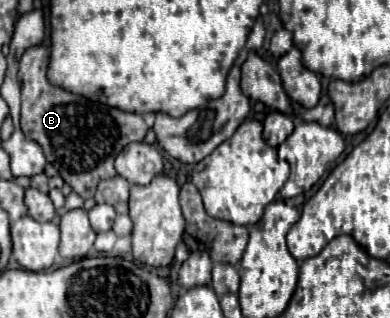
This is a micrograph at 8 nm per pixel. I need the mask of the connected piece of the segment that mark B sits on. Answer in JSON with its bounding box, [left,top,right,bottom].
[18,46,148,198]

